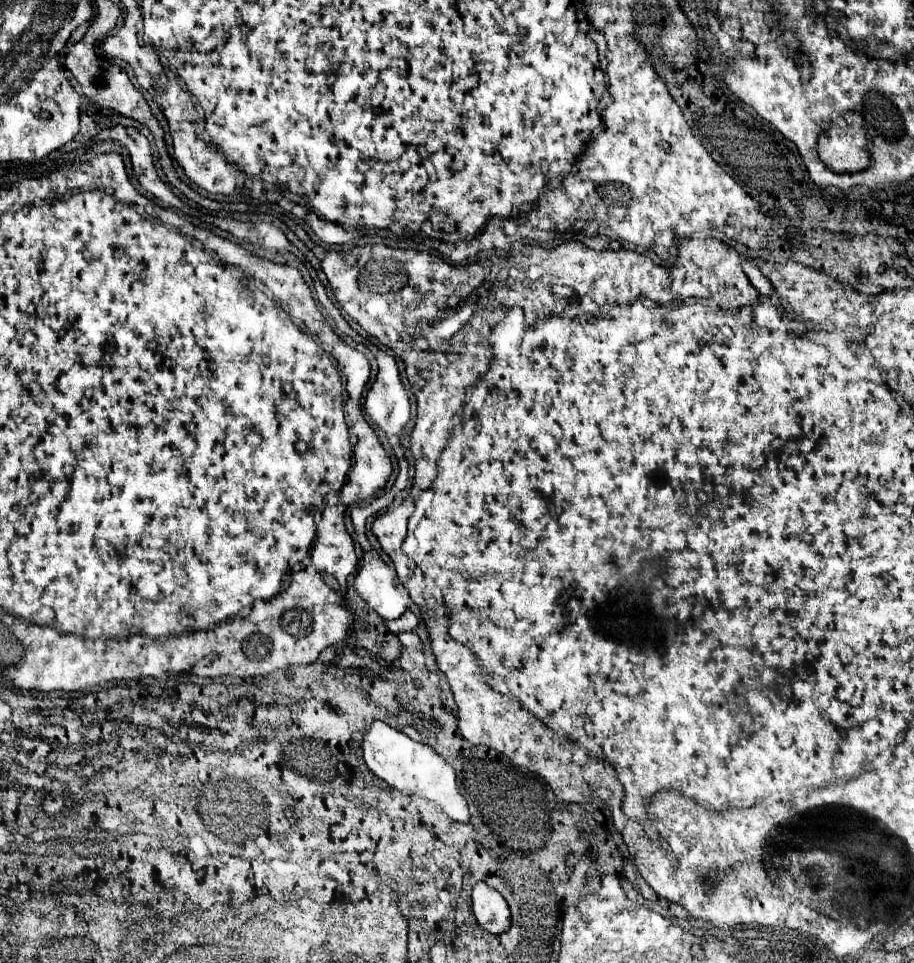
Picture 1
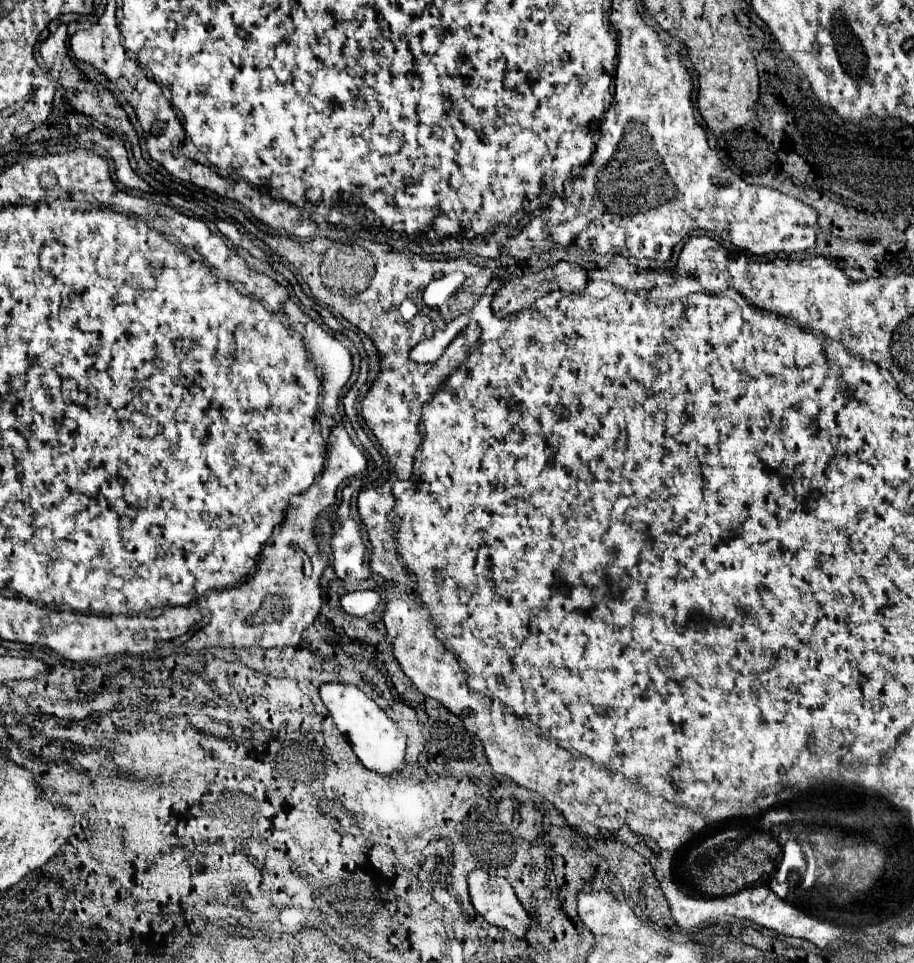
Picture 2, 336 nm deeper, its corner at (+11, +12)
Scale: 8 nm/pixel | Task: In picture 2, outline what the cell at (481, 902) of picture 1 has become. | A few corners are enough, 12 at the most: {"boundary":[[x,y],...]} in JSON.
{"boundary":[[469,873],[469,895],[487,923],[525,937],[531,917],[507,879]]}

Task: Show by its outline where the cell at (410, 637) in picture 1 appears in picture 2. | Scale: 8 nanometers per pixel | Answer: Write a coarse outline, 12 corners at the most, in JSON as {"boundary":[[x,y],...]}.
{"boundary":[[353,591],[341,597],[349,615],[365,617],[379,605],[377,591]]}

